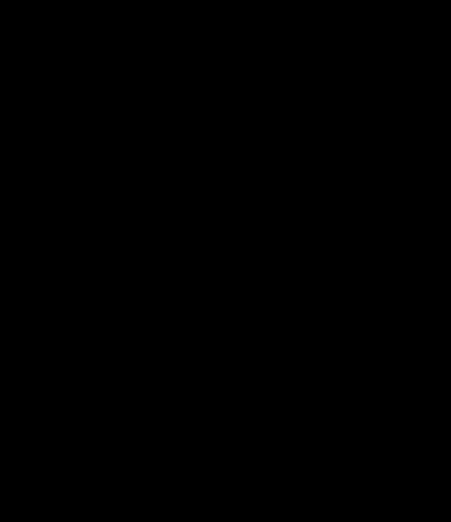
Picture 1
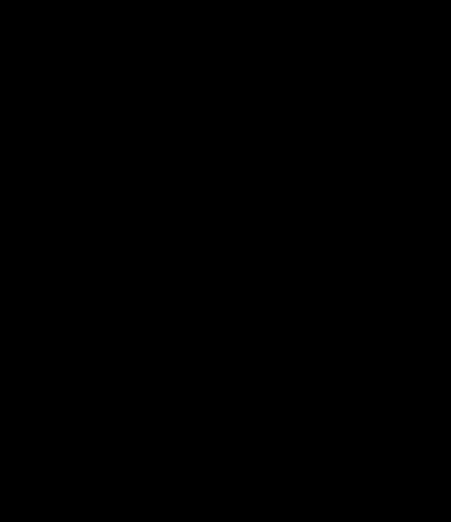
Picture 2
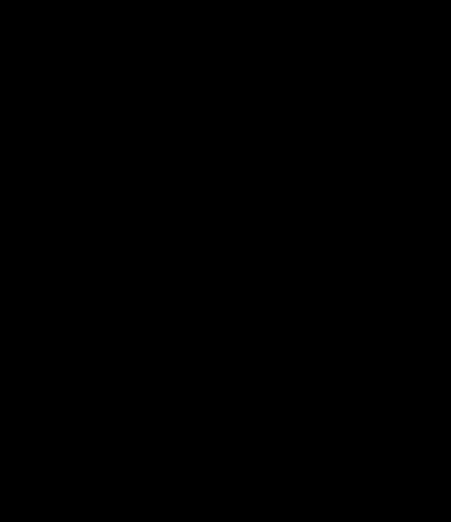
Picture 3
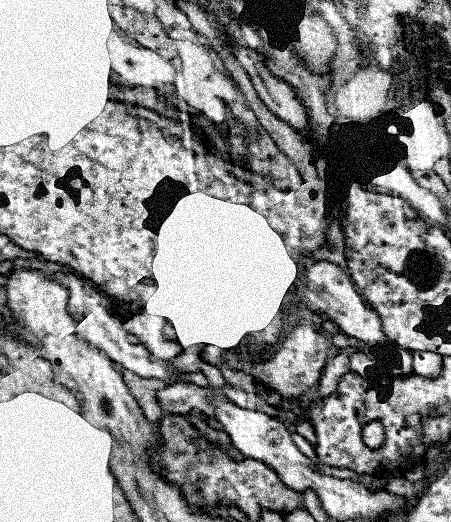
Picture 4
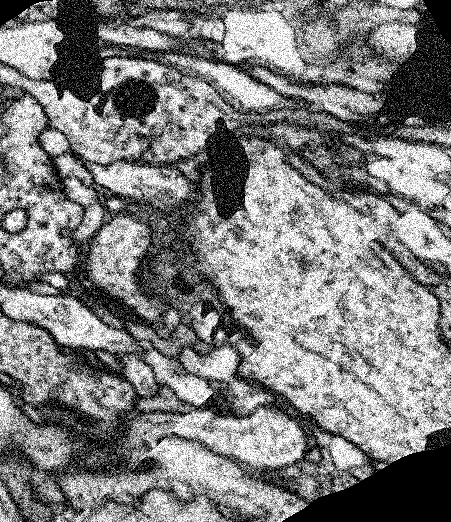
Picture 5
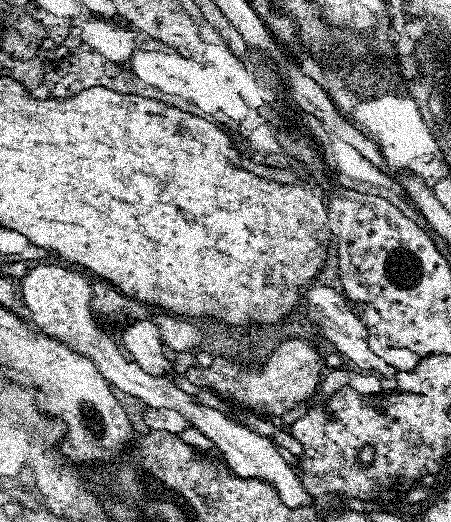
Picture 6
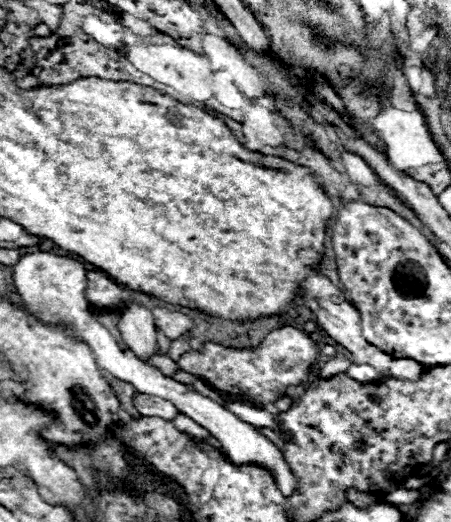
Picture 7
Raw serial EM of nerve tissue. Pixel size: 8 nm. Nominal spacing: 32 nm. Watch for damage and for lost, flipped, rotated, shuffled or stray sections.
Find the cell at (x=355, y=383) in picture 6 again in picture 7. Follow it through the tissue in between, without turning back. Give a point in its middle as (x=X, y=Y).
(x=361, y=373)

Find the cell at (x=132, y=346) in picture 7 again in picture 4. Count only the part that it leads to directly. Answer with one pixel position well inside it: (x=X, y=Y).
(x=148, y=325)

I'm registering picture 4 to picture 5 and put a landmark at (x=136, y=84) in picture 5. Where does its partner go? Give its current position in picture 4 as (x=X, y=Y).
(x=435, y=261)

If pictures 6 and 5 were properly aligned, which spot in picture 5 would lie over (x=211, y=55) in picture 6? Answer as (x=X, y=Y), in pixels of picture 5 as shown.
(x=440, y=163)

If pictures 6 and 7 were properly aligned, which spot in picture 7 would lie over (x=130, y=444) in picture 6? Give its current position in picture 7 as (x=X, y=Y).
(x=124, y=433)

